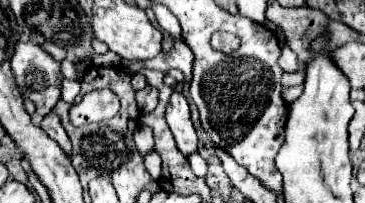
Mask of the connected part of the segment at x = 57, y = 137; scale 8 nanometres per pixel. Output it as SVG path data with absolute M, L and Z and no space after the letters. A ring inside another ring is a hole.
M51 112L41 120L41 128L67 152L67 156L71 156L71 140L67 136L67 132L61 126L61 120Z

